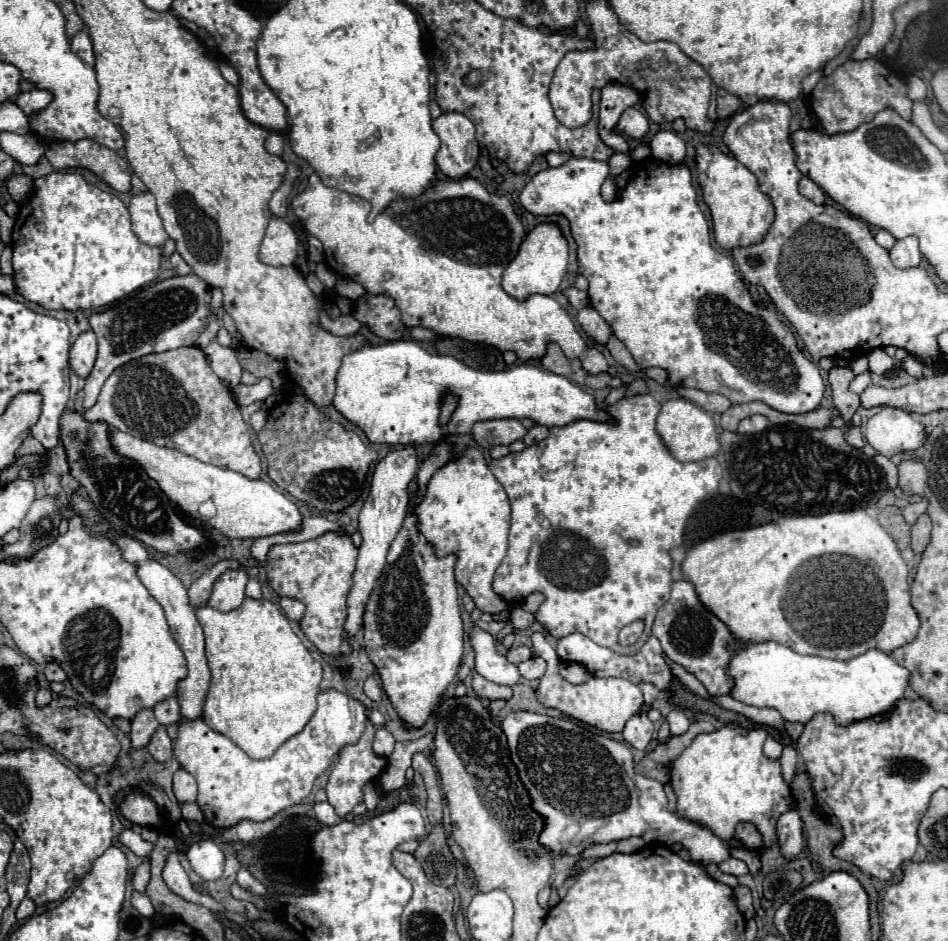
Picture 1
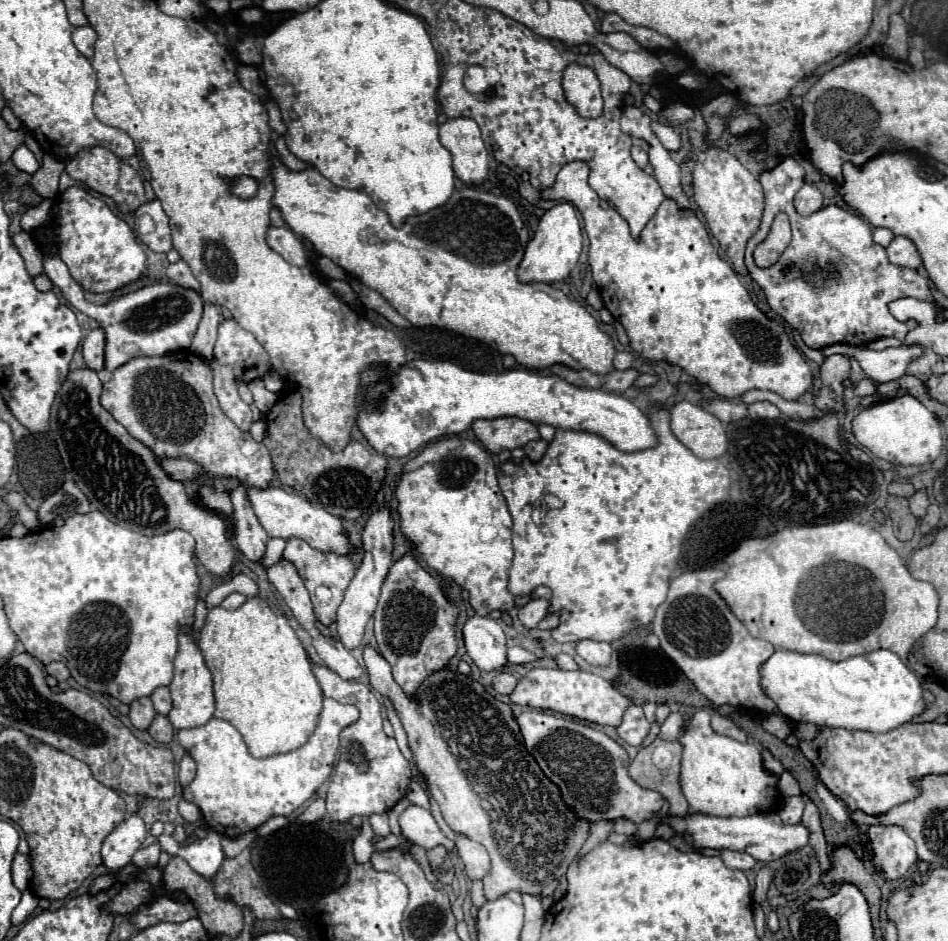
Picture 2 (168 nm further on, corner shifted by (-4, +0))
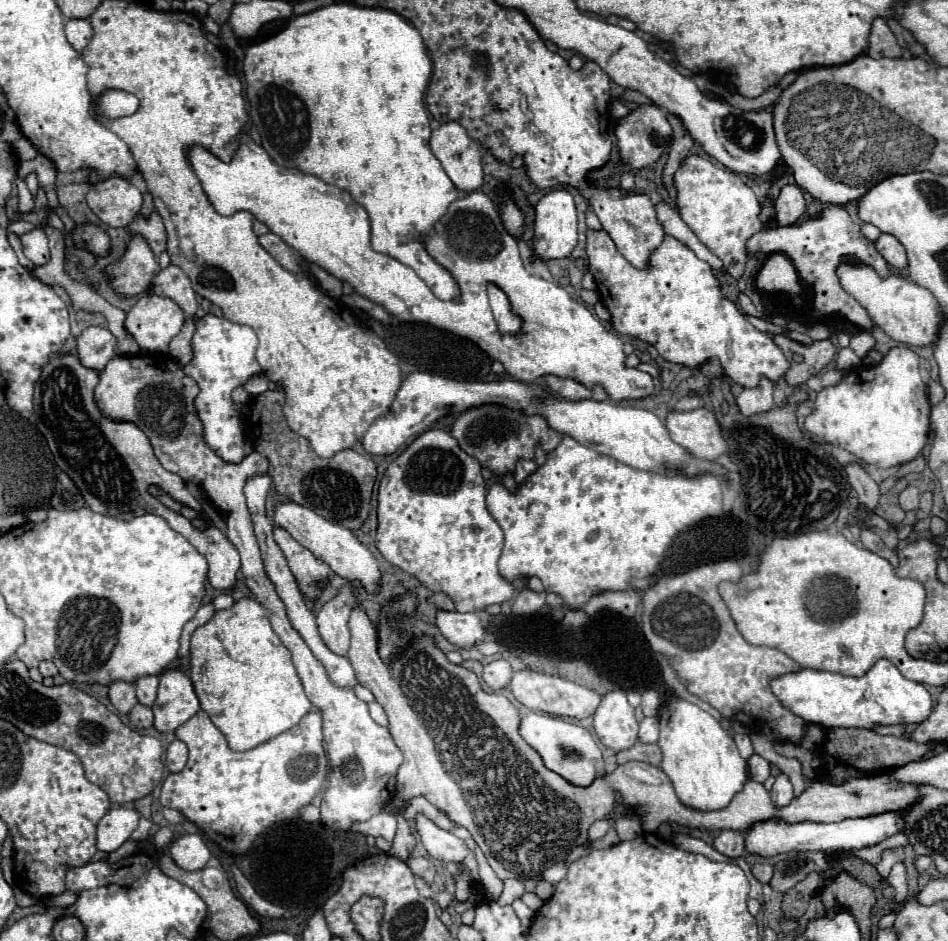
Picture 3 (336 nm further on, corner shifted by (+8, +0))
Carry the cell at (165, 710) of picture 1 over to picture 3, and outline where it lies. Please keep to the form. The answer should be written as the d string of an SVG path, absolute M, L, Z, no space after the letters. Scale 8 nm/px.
M142 676L140 680L134 682L136 686L136 696L138 702L144 706L152 706L156 700L156 690L158 690L158 676Z

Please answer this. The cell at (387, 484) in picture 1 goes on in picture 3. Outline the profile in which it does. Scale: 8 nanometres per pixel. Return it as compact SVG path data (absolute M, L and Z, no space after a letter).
M344 586L328 604L322 606L322 610L316 616L320 638L332 652L340 656L346 656L350 648L348 616L354 606L356 606L356 594L352 586Z

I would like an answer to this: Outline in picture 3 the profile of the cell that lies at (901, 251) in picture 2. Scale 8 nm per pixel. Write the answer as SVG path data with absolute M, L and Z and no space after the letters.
M882 234L878 240L876 240L876 248L878 252L882 254L882 258L896 270L902 270L908 266L906 262L906 250L904 246L890 234Z

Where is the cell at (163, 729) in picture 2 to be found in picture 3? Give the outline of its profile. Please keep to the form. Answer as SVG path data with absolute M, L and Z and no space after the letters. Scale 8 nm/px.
M136 704L132 708L132 712L128 712L128 720L134 728L150 728L154 724L154 716L152 716L152 710L144 704Z

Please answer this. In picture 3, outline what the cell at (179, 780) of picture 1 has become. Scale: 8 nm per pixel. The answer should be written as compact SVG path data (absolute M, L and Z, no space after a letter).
M174 740L166 750L166 766L170 772L180 772L188 760L188 748L182 740Z

